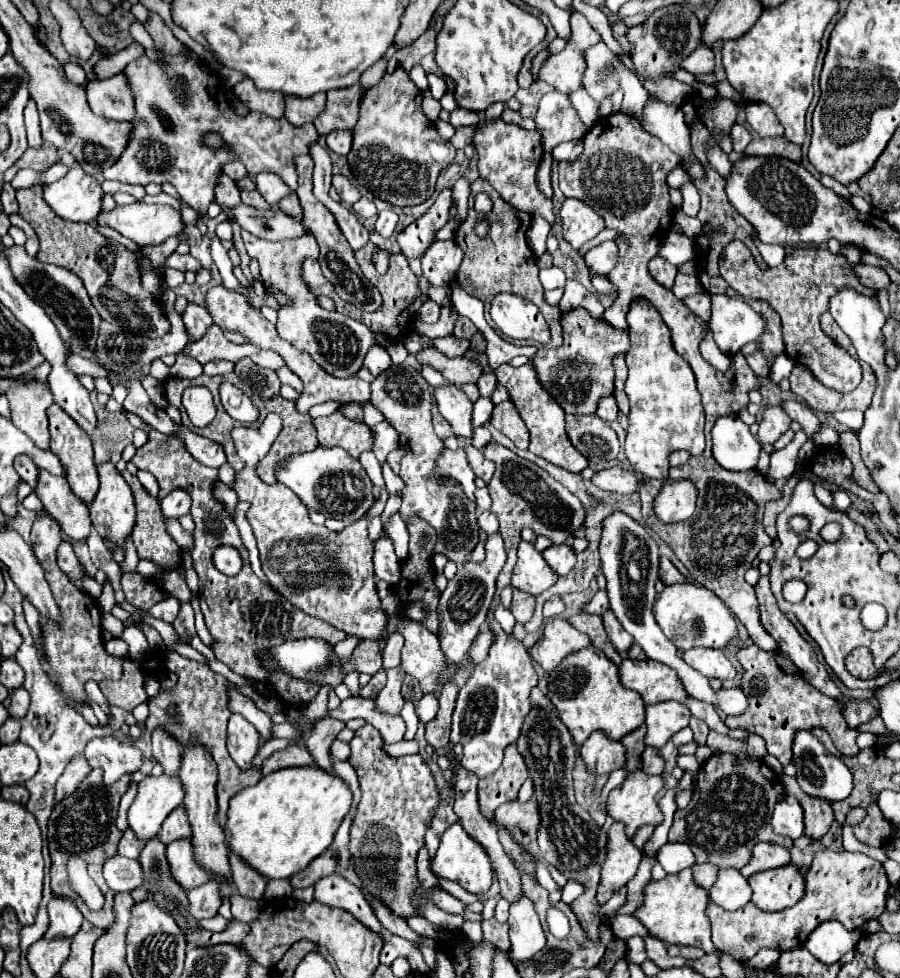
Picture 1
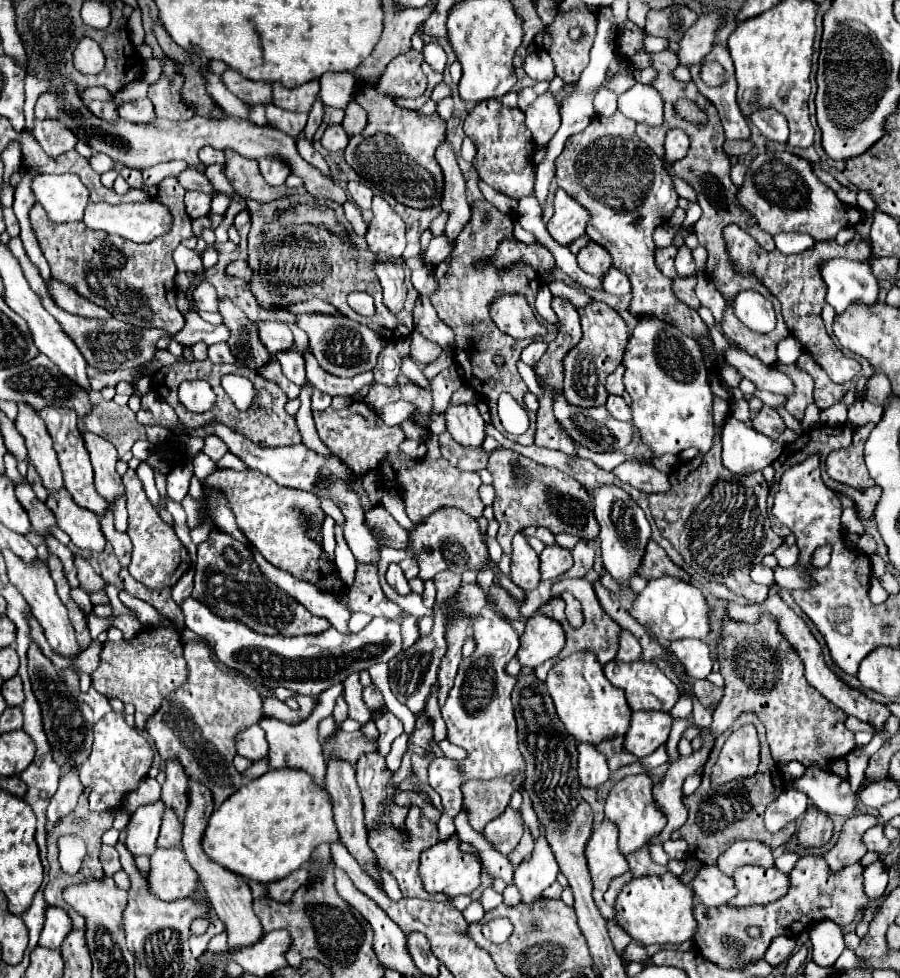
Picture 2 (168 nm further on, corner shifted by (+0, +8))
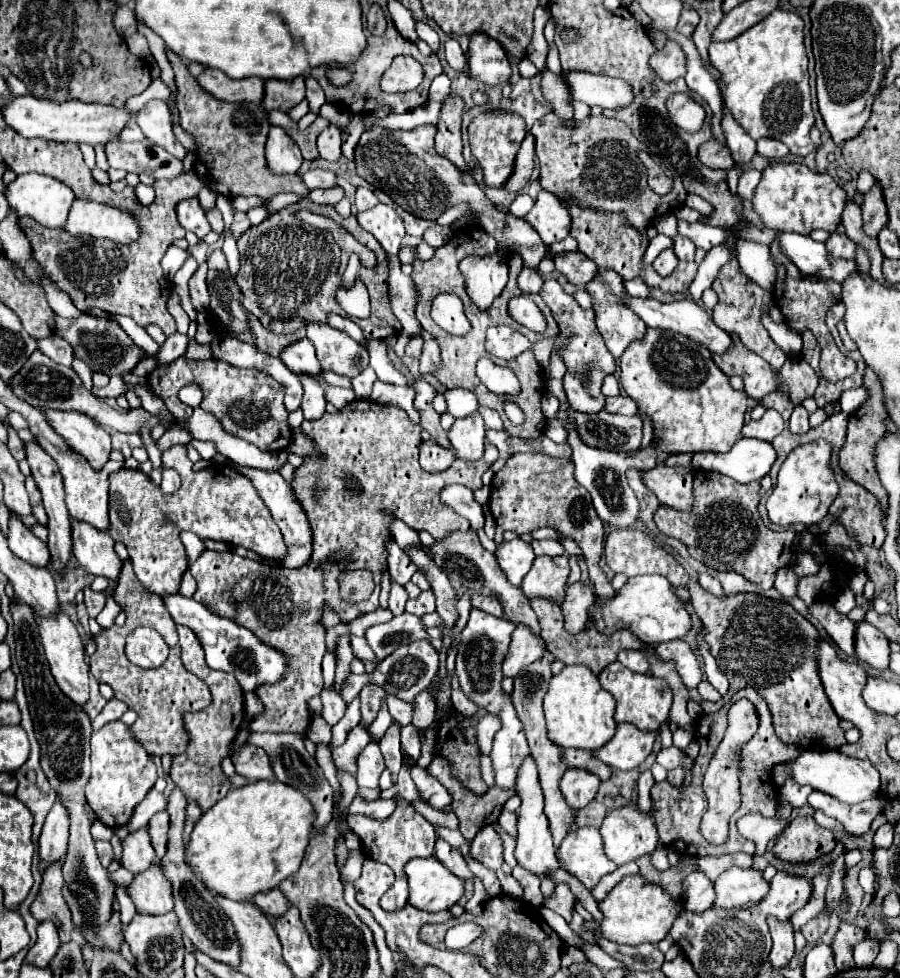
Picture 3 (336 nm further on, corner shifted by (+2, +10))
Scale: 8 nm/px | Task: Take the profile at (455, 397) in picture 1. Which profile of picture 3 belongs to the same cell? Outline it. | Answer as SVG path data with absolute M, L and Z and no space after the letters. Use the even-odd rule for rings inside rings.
M478 412L454 420L448 438L456 450L456 456L468 462L480 460L484 454L484 432L486 432L484 420Z

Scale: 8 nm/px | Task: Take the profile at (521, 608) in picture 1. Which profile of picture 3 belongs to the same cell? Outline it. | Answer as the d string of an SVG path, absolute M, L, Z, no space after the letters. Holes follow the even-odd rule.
M472 594L472 606L474 606L474 608L480 608L480 610L484 610L484 612L492 614L492 616L502 616L502 614L504 614L504 610L502 610L500 602L498 602L496 598L492 598L492 596Z

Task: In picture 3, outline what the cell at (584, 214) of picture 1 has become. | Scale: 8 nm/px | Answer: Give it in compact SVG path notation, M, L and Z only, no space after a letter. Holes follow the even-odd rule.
M546 190L538 194L534 208L524 220L532 224L532 228L540 234L542 242L548 246L564 240L570 234L572 226L572 216L560 204L560 198L556 198L552 192Z

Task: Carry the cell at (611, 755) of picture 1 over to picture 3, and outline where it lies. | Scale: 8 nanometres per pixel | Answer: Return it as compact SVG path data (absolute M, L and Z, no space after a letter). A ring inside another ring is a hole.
M566 770L560 780L560 790L574 810L584 808L598 792L600 778L588 774L588 770Z

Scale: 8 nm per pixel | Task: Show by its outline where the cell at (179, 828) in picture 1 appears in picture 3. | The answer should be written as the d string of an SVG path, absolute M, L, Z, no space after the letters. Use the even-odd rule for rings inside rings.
M162 810L158 814L152 816L152 820L148 822L148 830L150 830L150 838L152 838L152 846L156 850L158 860L166 854L166 844L168 844L168 828L170 828L170 820L168 814Z

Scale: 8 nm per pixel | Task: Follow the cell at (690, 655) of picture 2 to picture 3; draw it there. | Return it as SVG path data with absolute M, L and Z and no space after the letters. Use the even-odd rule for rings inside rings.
M684 640L662 642L656 646L656 652L662 660L672 658L676 662L676 670L688 688L696 688L700 684L702 668L700 668L700 662L688 642L684 642Z

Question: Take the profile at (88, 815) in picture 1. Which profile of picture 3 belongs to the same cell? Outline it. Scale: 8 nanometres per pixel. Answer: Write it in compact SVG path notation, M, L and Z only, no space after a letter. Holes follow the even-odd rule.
M60 860L44 870L40 892L30 910L38 922L52 920L60 932L60 940L68 942L72 934L72 915L63 899L62 886L64 880L62 880L62 860Z

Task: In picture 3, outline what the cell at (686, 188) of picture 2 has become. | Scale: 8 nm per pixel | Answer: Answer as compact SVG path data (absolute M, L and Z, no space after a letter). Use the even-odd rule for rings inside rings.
M687 194L685 204L702 215L710 215L713 212L713 207L706 200L695 194Z

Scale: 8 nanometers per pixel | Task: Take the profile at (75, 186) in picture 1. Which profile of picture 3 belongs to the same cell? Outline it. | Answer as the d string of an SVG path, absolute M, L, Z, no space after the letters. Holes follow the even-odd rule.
M28 172L28 174L20 174L14 182L8 184L6 200L8 200L10 208L16 210L20 216L32 216L46 228L62 228L76 196L72 194L72 188L66 186L64 182L60 182L58 178L38 174L38 172Z

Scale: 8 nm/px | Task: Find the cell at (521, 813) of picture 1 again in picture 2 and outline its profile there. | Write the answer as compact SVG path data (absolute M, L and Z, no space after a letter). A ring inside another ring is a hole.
M506 808L506 812L502 816L498 816L498 820L492 820L490 824L486 824L484 828L484 838L504 856L508 856L516 844L522 838L522 818L518 812L514 812L512 808Z

